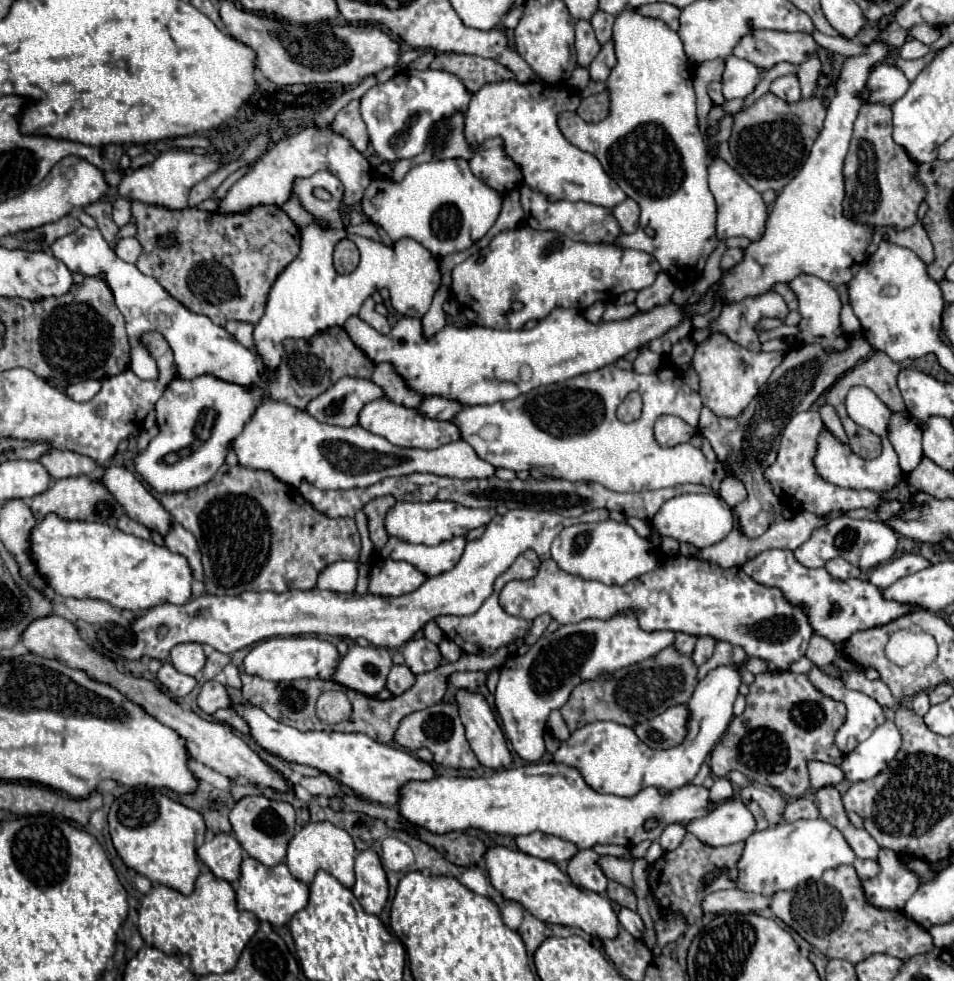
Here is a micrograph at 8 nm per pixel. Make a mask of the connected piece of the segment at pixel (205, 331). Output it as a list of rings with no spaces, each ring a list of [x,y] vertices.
[[[79,226],[75,232],[55,240],[51,250],[53,250],[55,258],[63,260],[71,272],[79,272],[83,276],[101,274],[107,280],[113,294],[117,294],[115,302],[127,320],[127,334],[129,334],[129,344],[131,344],[131,366],[129,368],[141,380],[157,380],[157,376],[159,376],[157,362],[151,356],[151,352],[147,350],[147,346],[141,342],[141,336],[147,332],[159,332],[159,334],[163,334],[163,338],[167,340],[167,344],[173,350],[177,378],[191,380],[191,378],[209,374],[219,380],[239,384],[245,388],[259,384],[265,390],[265,382],[259,376],[261,374],[259,364],[251,350],[247,350],[225,328],[215,326],[203,314],[193,314],[191,310],[181,306],[181,302],[177,302],[155,278],[141,274],[135,264],[127,264],[121,258],[117,258],[117,254],[103,240],[99,230]]]

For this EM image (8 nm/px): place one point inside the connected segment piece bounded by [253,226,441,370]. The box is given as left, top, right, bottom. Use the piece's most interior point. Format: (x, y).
(309, 295)

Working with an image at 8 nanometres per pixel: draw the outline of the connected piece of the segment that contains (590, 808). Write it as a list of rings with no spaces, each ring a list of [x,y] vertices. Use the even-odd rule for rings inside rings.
[[[553,762],[503,768],[481,778],[437,774],[431,780],[409,780],[403,784],[397,802],[399,814],[407,822],[433,834],[477,828],[483,832],[521,836],[539,830],[573,842],[577,848],[593,848],[595,844],[633,848],[643,840],[657,840],[669,824],[687,826],[693,818],[703,818],[713,806],[717,804],[709,800],[709,790],[695,784],[673,790],[669,796],[657,794],[653,788],[645,788],[633,798],[599,794],[585,784],[577,768]],[[649,818],[659,820],[655,830],[645,830],[643,824]]]

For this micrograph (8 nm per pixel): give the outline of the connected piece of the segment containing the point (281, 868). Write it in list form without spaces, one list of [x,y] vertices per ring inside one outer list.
[[[245,858],[241,864],[241,878],[237,884],[237,906],[241,910],[253,912],[259,920],[269,922],[273,928],[285,926],[291,916],[307,906],[309,886],[293,878],[287,864],[277,864],[273,868],[263,866],[253,858]]]

